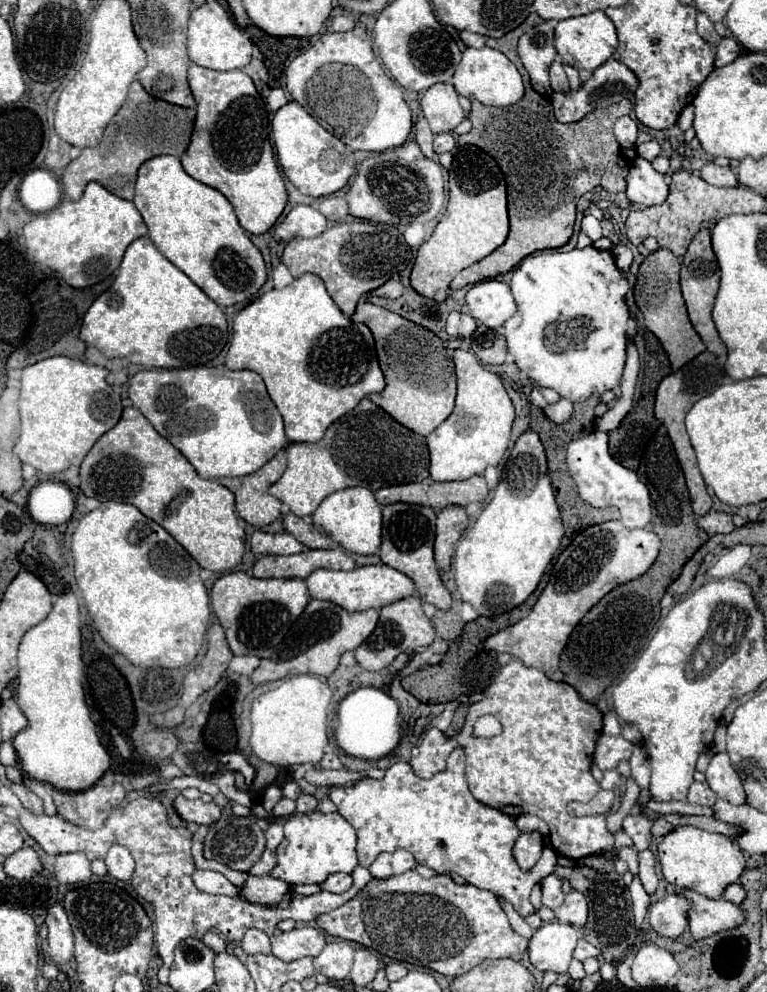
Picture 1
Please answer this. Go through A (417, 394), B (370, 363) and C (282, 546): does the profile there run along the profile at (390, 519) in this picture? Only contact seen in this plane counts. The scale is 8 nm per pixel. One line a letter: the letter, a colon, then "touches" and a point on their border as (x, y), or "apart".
A: apart
B: apart
C: apart

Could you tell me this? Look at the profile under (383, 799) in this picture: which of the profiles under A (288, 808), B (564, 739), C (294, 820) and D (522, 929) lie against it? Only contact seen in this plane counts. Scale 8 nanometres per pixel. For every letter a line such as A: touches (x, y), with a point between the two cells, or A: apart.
A: apart
B: touches (483, 802)
C: touches (356, 833)
D: touches (512, 905)

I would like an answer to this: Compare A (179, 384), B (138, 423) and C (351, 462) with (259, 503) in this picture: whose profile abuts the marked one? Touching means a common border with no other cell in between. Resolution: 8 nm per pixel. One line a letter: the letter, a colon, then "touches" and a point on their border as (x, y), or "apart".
A: touches (256, 470)
B: touches (233, 496)
C: touches (279, 477)

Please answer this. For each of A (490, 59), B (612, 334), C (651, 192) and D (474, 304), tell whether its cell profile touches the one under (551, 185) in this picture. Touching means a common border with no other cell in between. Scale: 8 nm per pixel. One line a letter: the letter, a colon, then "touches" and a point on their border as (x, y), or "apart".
A: touches (507, 58)
B: touches (533, 253)
C: touches (626, 180)
D: touches (481, 281)

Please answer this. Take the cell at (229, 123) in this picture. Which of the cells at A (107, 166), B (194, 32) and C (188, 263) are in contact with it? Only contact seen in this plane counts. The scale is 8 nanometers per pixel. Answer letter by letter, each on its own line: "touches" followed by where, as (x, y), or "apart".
A: touches (189, 141)
B: touches (215, 69)
C: touches (217, 190)

